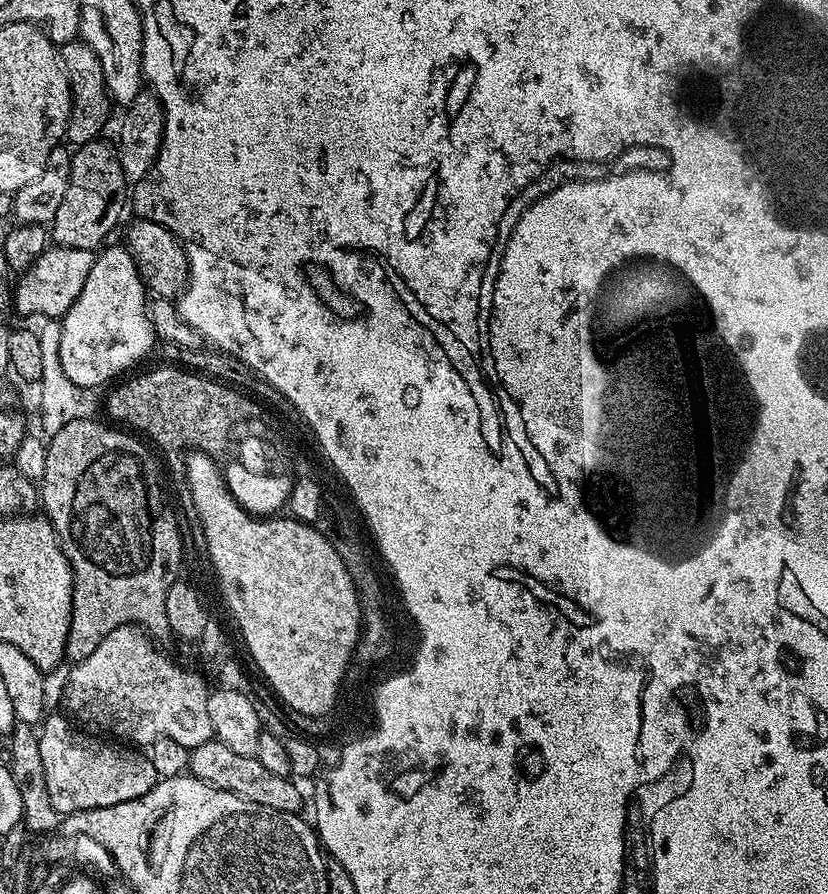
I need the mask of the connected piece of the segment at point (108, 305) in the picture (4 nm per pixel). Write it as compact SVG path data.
M124 246L107 248L105 247L95 257L93 268L89 272L89 277L86 278L81 296L59 321L62 370L66 374L66 378L70 378L70 382L89 390L100 388L107 380L115 381L117 378L123 377L129 370L135 369L135 364L155 344L158 344L158 337L150 315L150 292L140 276L135 256Z

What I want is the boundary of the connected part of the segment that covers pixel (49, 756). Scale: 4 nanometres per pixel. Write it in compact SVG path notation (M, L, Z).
M67 715L51 716L43 721L38 735L42 768L46 770L46 790L50 790L50 802L56 812L71 814L130 802L142 798L142 794L156 785L154 762L143 751L89 734L74 726Z

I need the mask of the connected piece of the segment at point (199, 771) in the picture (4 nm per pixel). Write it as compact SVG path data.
M215 738L202 742L197 748L189 751L188 772L218 790L238 794L238 798L258 802L258 806L270 806L270 810L299 813L304 804L304 796L295 784L295 779L266 770L266 766L262 766L262 762L258 762L254 756L234 754L230 746Z

